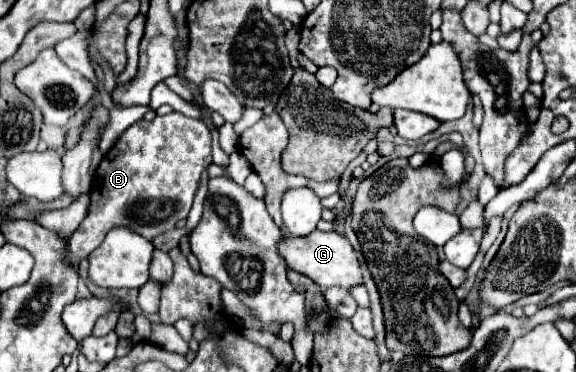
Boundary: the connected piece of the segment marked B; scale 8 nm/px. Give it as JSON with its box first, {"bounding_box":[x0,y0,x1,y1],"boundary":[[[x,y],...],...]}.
{"bounding_box":[66,112,210,266],"boundary":[[[178,112],[156,116],[152,122],[134,122],[102,158],[94,174],[90,210],[66,244],[66,262],[76,266],[100,246],[110,230],[120,226],[130,228],[148,240],[172,230],[180,218],[188,216],[202,172],[210,162],[210,130],[204,122]]]}

